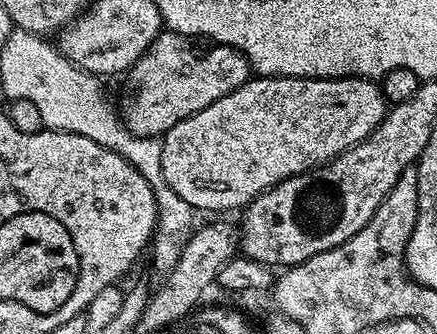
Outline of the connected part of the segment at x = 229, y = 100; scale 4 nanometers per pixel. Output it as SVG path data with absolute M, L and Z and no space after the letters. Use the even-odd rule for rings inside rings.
M251 77L244 85L240 85L235 91L228 92L220 101L212 101L208 109L200 109L200 113L192 113L192 117L181 119L172 129L161 136L163 147L163 173L164 181L172 185L188 205L192 205L199 212L202 211L234 211L249 207L251 201L260 197L268 189L272 189L280 181L288 177L296 177L305 171L311 171L313 167L320 167L324 163L330 163L337 155L343 155L347 149L354 147L360 141L364 141L374 130L381 125L382 118L386 116L388 104L382 95L381 86L372 79L288 79L285 77Z

